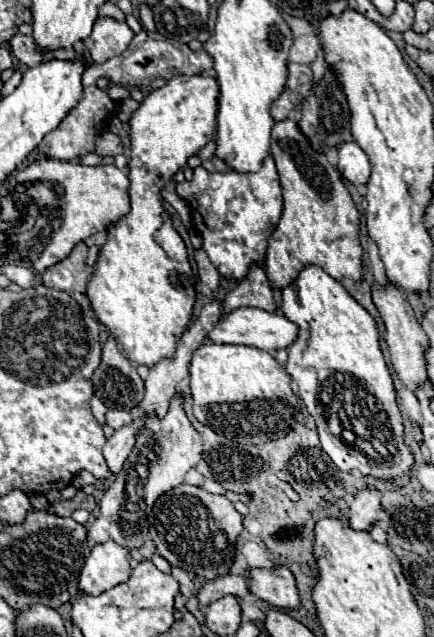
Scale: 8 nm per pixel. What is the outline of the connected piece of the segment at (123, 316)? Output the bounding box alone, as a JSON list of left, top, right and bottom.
[88,76,218,366]

